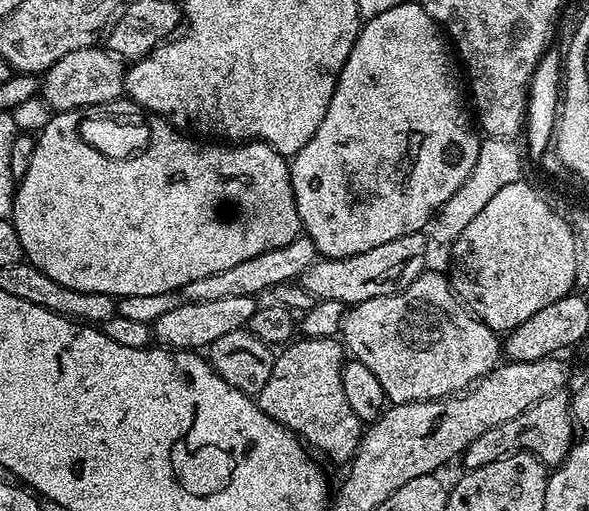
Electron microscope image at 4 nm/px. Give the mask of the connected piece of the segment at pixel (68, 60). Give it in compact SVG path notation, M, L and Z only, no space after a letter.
M101 45L75 49L75 53L67 53L67 57L59 57L55 65L44 72L39 83L39 95L54 112L80 112L81 107L101 107L104 103L113 103L122 98L126 68L122 60L112 51Z

